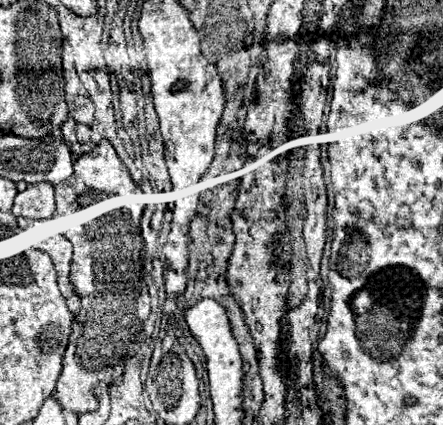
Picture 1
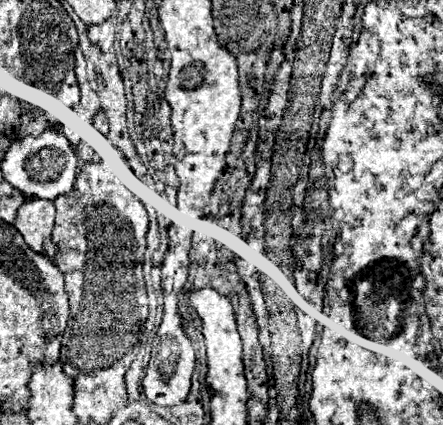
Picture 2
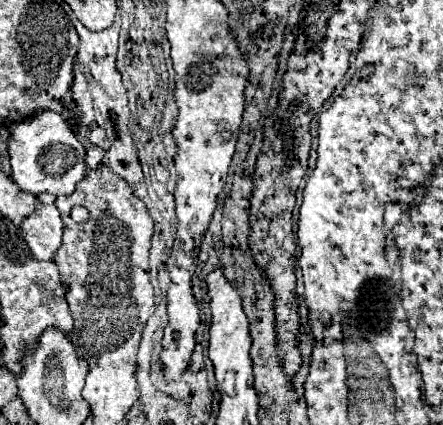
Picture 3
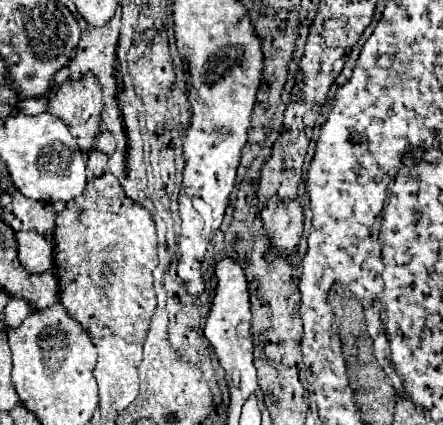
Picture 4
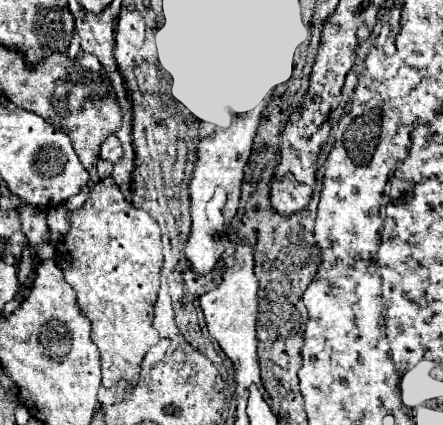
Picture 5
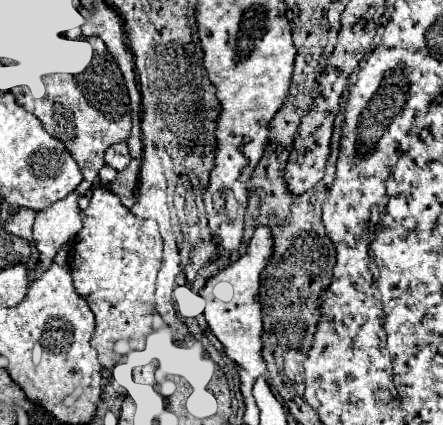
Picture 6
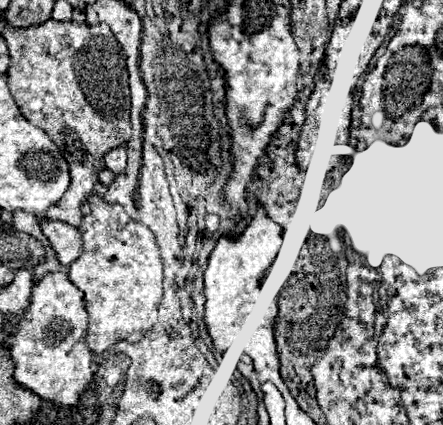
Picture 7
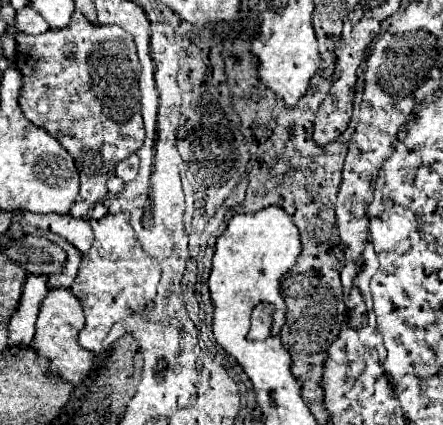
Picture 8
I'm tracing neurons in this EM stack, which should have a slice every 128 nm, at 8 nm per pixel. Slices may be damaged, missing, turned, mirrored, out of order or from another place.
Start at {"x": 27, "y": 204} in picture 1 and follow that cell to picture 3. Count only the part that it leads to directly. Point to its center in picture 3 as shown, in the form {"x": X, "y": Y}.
{"x": 42, "y": 231}

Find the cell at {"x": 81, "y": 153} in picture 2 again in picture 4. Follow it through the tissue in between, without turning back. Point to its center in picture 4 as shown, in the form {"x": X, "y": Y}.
{"x": 98, "y": 162}

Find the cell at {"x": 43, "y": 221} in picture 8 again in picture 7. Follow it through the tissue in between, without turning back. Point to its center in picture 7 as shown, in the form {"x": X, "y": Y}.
{"x": 66, "y": 240}

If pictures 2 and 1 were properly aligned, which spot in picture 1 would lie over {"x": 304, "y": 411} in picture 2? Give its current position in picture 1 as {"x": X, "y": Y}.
{"x": 306, "y": 414}

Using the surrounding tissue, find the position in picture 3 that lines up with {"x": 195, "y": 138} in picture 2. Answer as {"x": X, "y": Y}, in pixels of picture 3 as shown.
{"x": 191, "y": 144}

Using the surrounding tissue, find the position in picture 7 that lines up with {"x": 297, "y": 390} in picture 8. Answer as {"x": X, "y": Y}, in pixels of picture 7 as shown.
{"x": 301, "y": 391}

